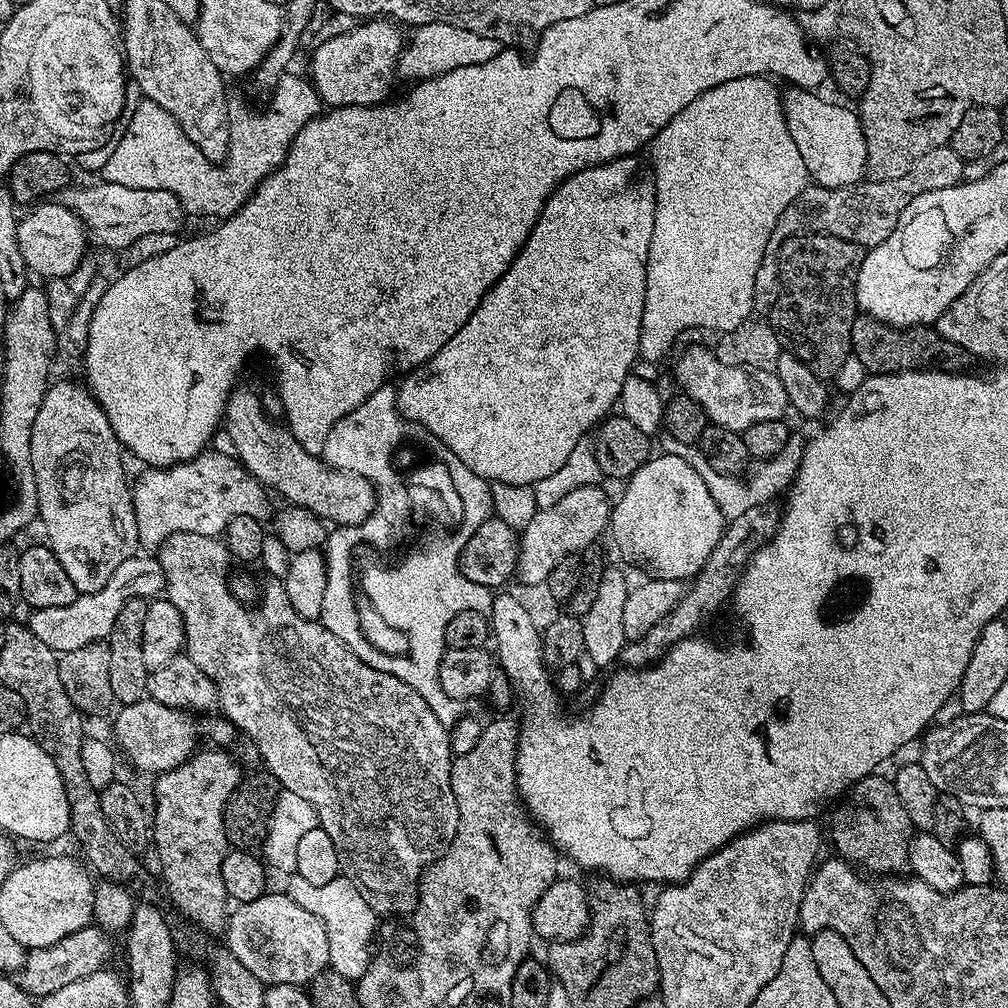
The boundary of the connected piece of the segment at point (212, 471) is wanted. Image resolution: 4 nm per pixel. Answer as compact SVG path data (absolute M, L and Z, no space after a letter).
M205 450L196 459L188 460L184 464L173 464L171 468L145 467L144 473L134 480L131 485L132 505L138 522L140 542L145 549L159 549L160 545L166 544L174 534L183 532L219 537L230 522L230 518L238 518L238 514L250 514L250 518L259 521L264 518L267 493L256 477L247 471L235 455L227 451L212 451Z

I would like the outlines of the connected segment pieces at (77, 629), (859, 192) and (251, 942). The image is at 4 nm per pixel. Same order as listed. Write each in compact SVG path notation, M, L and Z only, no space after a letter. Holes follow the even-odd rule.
M137 554L122 562L118 570L114 570L114 578L110 578L102 590L77 595L76 601L65 608L37 608L31 613L32 617L27 617L26 623L28 629L42 638L42 642L46 642L46 646L50 646L53 652L59 654L78 650L78 646L86 646L111 636L118 614L126 602L134 598L159 597L165 588L164 571L159 559L152 557L151 560L148 556Z
M951 146L935 148L910 166L902 178L893 180L865 179L851 188L821 188L819 186L806 186L794 198L794 202L784 211L782 220L788 223L788 232L799 233L807 230L812 234L823 234L842 238L858 243L865 250L877 248L900 225L906 206L918 198L918 194L926 194L930 190L953 188L965 179L965 157Z
M269 891L254 902L239 905L229 915L226 929L228 951L265 986L304 986L329 967L326 926L310 910L302 910L283 891ZM237 911L237 912L236 912Z

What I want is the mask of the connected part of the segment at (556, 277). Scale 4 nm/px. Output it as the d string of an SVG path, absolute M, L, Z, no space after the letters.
M621 156L621 157L620 157L620 159L619 159L619 161L618 161L618 162L613 162L613 163L611 163L611 164L600 164L600 165L599 165L599 166L598 166L598 167L594 167L594 168L590 168L590 169L588 169L588 171L587 171L587 172L579 172L579 173L578 173L578 174L577 174L577 175L574 175L574 176L572 176L572 178L571 178L571 179L570 179L570 180L567 180L567 181L565 181L565 182L564 182L564 183L563 183L563 184L561 184L561 185L560 185L560 187L559 187L559 188L558 188L558 189L557 189L557 190L556 190L556 191L555 191L555 192L553 192L553 193L552 193L552 197L551 197L551 199L549 199L549 200L548 200L548 204L547 204L547 206L545 206L545 208L544 208L544 210L543 210L543 213L542 213L542 214L541 214L541 216L540 216L540 221L538 221L538 222L537 222L537 223L536 223L536 224L535 224L535 226L533 226L533 228L532 228L532 233L531 233L531 234L529 234L529 236L528 236L528 240L527 240L527 242L526 242L526 243L525 243L525 244L524 244L524 247L523 247L523 248L522 248L522 249L521 249L521 251L520 251L520 253L519 253L519 255L518 255L518 256L517 256L517 257L516 257L516 261L515 261L515 263L513 263L513 264L511 264L511 266L509 266L509 267L508 267L508 270L507 270L507 272L505 272L505 274L504 274L504 276L503 276L503 278L502 278L502 279L501 279L501 280L499 280L499 282L497 282L497 283L496 283L496 284L495 284L495 286L493 286L493 288L491 288L491 289L490 289L490 290L489 290L489 292L488 292L488 293L487 293L487 295L485 295L485 296L484 296L484 301L483 301L483 303L481 303L481 304L480 304L480 305L479 305L479 307L477 307L477 308L476 308L476 310L475 310L475 312L474 312L474 314L473 314L473 315L472 315L472 317L470 317L470 319L468 319L468 321L467 321L467 322L466 322L466 323L465 323L465 324L464 324L464 325L463 325L463 326L462 326L462 330L458 330L458 334L454 334L454 338L450 338L450 342L446 342L446 346L445 346L445 347L444 347L444 348L443 348L443 349L442 349L442 351L441 351L441 352L439 352L439 353L438 353L438 354L434 354L434 355L433 355L433 356L431 356L431 357L430 357L430 358L429 358L429 360L428 360L428 363L427 363L427 364L425 364L425 365L423 365L423 367L421 367L421 368L420 368L420 369L419 369L419 370L416 370L416 371L413 371L413 372L412 372L412 373L411 373L411 375L412 375L412 377L410 377L410 378L409 378L409 380L408 380L408 381L406 381L406 382L405 382L405 384L404 384L404 385L402 385L402 386L401 386L401 385L399 385L399 388L398 388L398 395L397 395L397 398L396 398L396 407L397 407L397 408L399 408L399 409L400 409L400 415L401 415L401 417L403 417L403 419L404 419L404 420L405 420L405 421L408 421L408 422L411 422L411 423L412 423L412 424L413 424L413 425L416 425L416 426L418 426L418 424L421 424L421 426L422 426L422 427L424 427L424 428L425 428L425 430L426 430L426 431L428 431L428 432L429 432L429 434L430 434L430 435L432 435L432 436L433 436L433 438L434 438L434 439L436 439L436 440L441 440L441 441L440 441L440 442L439 442L439 443L440 443L440 444L441 444L441 445L443 445L443 447L446 447L446 448L449 448L449 449L450 449L450 450L452 450L452 451L453 451L453 452L454 452L454 454L456 454L456 455L457 455L457 456L458 456L458 458L459 458L459 459L460 459L460 461L462 461L462 463L464 463L464 464L465 464L465 465L466 465L466 466L470 466L470 470L474 470L474 474L478 474L478 475L479 475L479 476L480 476L480 477L482 477L482 478L483 478L483 479L484 479L484 481L486 481L486 482L495 482L495 483L498 483L498 484L513 484L513 485L514 485L514 486L535 486L535 485L537 485L537 484L539 484L539 483L540 483L540 480L542 480L542 479L544 479L544 478L550 478L550 474L554 474L554 470L558 470L558 469L559 469L559 468L560 468L560 467L562 467L562 466L563 466L563 465L564 465L564 463L565 463L565 462L566 462L566 458L570 458L570 454L571 454L571 453L572 453L572 452L573 452L573 450L574 450L574 449L575 449L575 448L578 448L578 447L581 447L581 444L582 444L582 441L583 441L583 440L580 440L580 439L582 439L582 438L583 438L583 436L584 436L584 435L586 435L586 434L587 434L587 432L588 432L588 431L589 431L589 432L588 432L588 435L589 435L589 433L591 433L591 432L592 432L592 431L593 431L593 429L595 429L595 428L596 428L596 427L597 427L597 425L599 425L599 424L600 424L600 423L601 423L601 421L603 421L603 420L604 420L604 419L605 419L605 417L607 417L607 416L608 416L608 415L609 415L609 413L611 413L611 412L612 412L612 411L613 411L613 409L615 409L615 408L616 408L616 407L617 407L617 404L618 404L618 401L619 401L619 400L620 400L620 399L621 399L621 393L622 393L622 391L623 391L623 390L624 390L624 387L625 387L625 385L627 385L627 384L628 384L628 383L629 383L629 380L630 380L630 377L631 377L631 376L632 376L632 375L633 375L633 372L632 372L632 363L634 363L634 362L635 362L635 360L638 360L638 357L639 357L639 356L640 356L640 331L641 331L641 330L642 330L642 310L643 310L643 309L644 309L644 299L645 299L645 298L646 298L646 278L645 278L645 277L644 277L644 261L645 261L645 259L646 259L646 254L647 254L647 253L648 253L648 251L649 251L649 250L650 250L650 238L651 238L651 237L652 237L652 213L653 213L653 211L654 211L654 184L653 184L653 181L652 181L652 180L651 180L651 179L648 179L648 178L646 178L646 176L645 176L645 180L644 180L644 176L643 176L643 174L642 174L642 173L640 173L640 172L636 172L636 162L638 162L638 160L637 160L637 157L636 157L636 156Z

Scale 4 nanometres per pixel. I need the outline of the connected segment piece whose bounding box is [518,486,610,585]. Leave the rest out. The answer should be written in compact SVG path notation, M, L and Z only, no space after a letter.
M600 486L579 488L566 494L562 503L553 508L541 508L536 513L534 522L530 522L520 536L518 580L543 585L562 558L583 553L583 548L590 547L603 532L605 535L609 531L610 500L608 504L608 496L602 489Z

